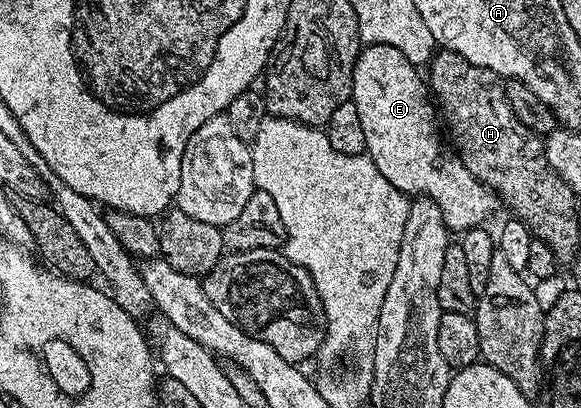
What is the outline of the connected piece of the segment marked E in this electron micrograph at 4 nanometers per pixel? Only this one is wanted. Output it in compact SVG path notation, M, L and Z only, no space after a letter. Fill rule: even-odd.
M363 45L359 51L359 57L355 61L353 67L353 87L351 88L351 101L357 107L357 115L361 115L361 128L365 131L365 147L367 148L366 156L371 158L373 164L377 167L377 171L381 171L381 175L385 175L385 179L389 179L389 183L393 183L393 187L397 187L397 191L408 195L418 195L420 198L435 201L437 207L441 211L443 221L446 223L448 230L466 231L484 224L487 213L491 213L497 206L497 201L494 196L489 195L489 190L486 185L480 185L479 180L462 167L454 167L455 169L442 169L439 166L439 133L435 130L435 121L437 125L437 109L433 104L433 98L429 92L428 82L423 77L420 70L413 63L409 63L409 59L405 55L401 55L401 51L397 51L397 47L389 47L388 45Z

